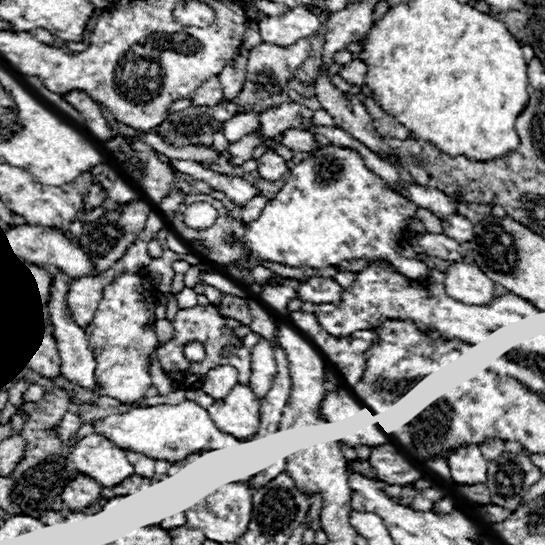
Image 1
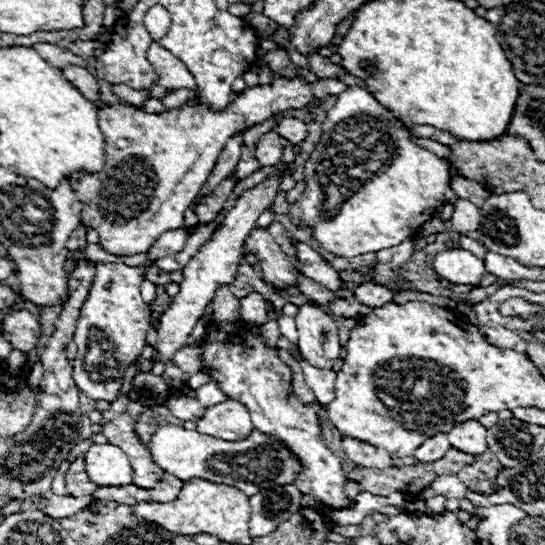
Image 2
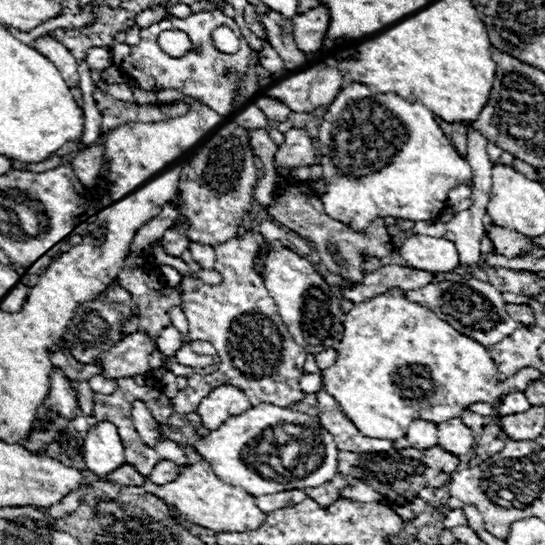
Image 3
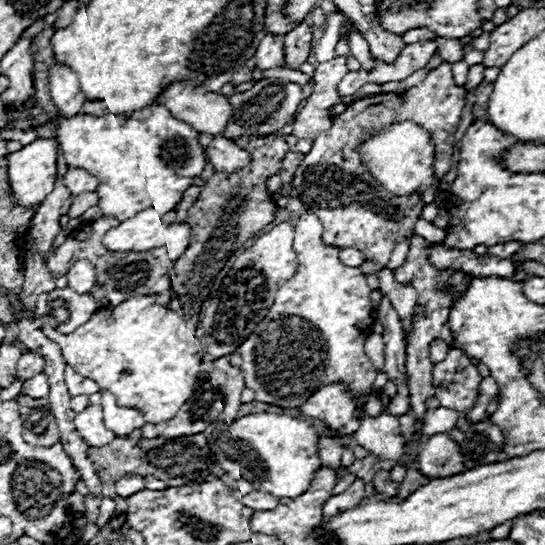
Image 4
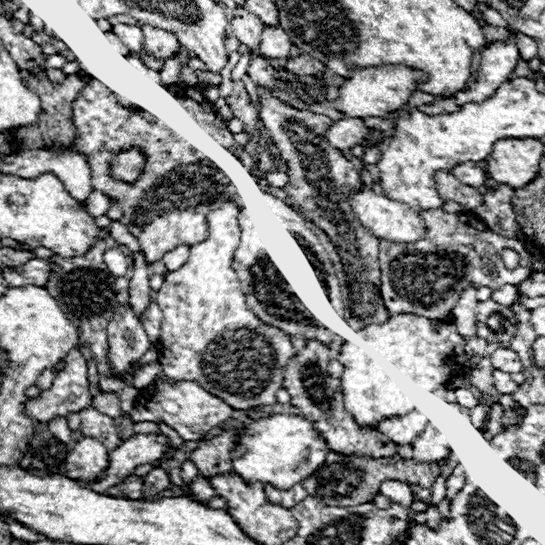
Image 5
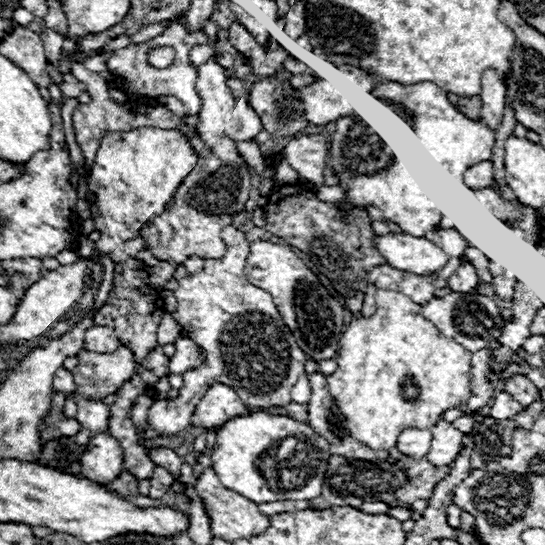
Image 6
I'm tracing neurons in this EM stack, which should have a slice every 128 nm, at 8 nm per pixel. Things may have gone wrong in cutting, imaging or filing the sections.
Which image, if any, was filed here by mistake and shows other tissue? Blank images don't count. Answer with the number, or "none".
none

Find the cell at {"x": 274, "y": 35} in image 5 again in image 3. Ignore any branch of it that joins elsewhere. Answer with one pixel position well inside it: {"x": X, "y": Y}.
{"x": 309, "y": 30}

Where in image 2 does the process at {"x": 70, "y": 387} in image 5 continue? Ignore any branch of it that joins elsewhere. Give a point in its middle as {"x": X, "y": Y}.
{"x": 216, "y": 265}

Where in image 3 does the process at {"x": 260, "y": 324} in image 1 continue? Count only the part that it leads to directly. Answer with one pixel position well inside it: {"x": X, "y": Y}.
{"x": 205, "y": 255}

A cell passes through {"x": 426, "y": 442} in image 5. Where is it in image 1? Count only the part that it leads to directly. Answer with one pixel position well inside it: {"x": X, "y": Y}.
{"x": 465, "y": 466}

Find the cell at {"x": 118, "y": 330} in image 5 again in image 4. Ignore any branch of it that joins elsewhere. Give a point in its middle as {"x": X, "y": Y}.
{"x": 402, "y": 299}

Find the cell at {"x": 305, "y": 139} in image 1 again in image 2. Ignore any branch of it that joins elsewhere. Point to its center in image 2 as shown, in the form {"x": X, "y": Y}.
{"x": 293, "y": 129}

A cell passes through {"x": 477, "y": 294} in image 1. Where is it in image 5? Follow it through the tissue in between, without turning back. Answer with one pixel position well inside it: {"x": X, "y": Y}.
{"x": 386, "y": 218}

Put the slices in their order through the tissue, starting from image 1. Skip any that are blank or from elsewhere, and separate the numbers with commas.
1, 2, 3, 6, 4, 5

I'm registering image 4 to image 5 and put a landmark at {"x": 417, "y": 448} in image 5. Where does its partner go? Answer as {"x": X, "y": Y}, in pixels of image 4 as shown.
{"x": 114, "y": 429}

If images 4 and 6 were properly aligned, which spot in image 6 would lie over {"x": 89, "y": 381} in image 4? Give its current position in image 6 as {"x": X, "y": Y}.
{"x": 447, "y": 395}

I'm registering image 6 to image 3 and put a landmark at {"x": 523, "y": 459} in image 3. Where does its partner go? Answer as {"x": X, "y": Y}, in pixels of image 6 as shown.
{"x": 518, "y": 468}

